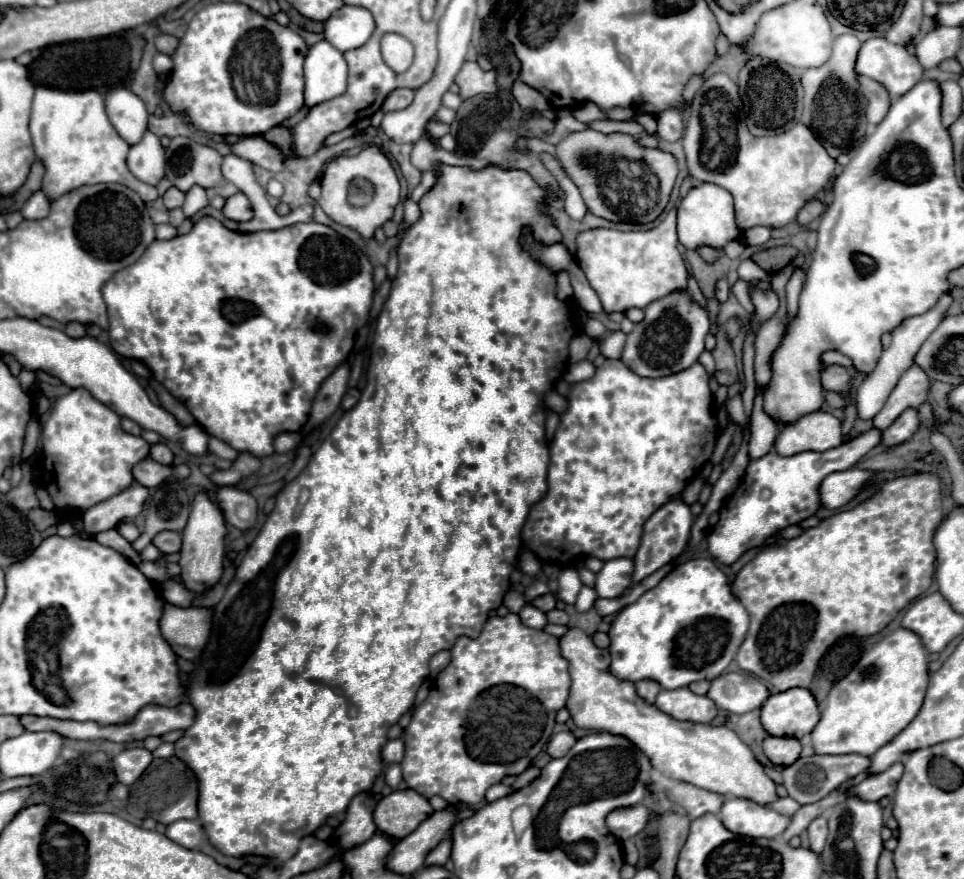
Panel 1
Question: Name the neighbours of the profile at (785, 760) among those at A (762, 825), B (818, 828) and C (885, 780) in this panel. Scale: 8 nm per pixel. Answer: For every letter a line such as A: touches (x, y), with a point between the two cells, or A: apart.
A: apart
B: apart
C: apart

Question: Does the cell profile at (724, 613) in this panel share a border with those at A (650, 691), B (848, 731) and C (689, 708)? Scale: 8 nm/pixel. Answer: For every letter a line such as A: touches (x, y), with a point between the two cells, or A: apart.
A: touches (651, 680)
B: apart
C: touches (674, 688)

